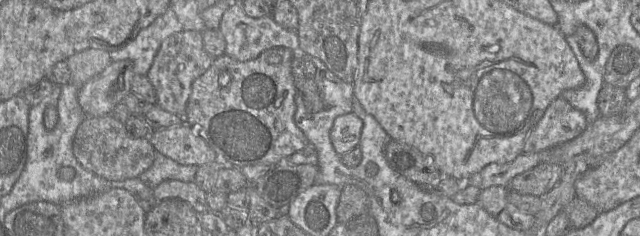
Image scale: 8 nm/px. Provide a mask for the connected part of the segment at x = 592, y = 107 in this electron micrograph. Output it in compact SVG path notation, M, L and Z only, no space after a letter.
M573 35L566 36L566 42L573 51L578 64L585 75L586 82L581 88L564 90L560 96L574 108L581 111L585 115L588 124L590 124L601 116L597 101L599 91L605 84L602 72L597 71L595 68L597 63L595 63L594 60L588 60L583 55L582 50Z

